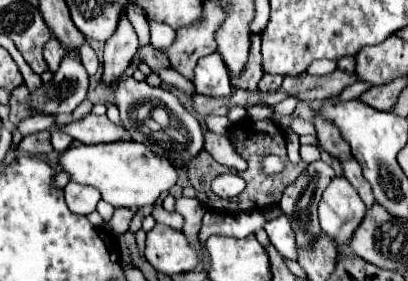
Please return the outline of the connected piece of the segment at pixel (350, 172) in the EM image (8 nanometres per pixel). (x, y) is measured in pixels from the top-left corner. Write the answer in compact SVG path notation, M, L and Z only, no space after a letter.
M348 158L348 160L342 160L342 170L344 170L344 176L350 180L350 184L358 190L360 198L364 200L364 204L370 208L374 204L374 196L372 196L372 190L370 190L370 184L364 180L362 176L362 170L360 166L356 164L354 158Z

